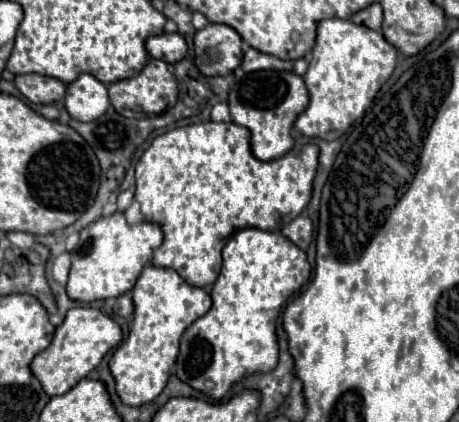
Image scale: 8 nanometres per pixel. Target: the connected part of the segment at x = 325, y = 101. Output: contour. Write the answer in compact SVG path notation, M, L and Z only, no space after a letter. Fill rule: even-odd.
M324 19L318 23L318 37L312 49L310 67L304 73L304 83L310 95L310 105L296 119L294 129L306 137L334 141L372 105L380 87L390 79L396 67L396 47L382 33L364 25L354 25L350 19Z

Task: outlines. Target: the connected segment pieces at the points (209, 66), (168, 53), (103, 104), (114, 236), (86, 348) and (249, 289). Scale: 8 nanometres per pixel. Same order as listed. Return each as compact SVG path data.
M210 23L194 35L196 67L204 75L230 75L242 61L242 37L228 25Z
M162 33L156 37L150 37L146 41L146 49L154 59L162 59L166 63L178 63L184 59L188 47L180 33Z
M88 73L68 85L64 103L70 117L76 121L96 121L110 107L106 85Z
M114 213L110 217L100 217L80 231L80 243L70 251L72 267L68 275L68 297L74 301L90 303L110 297L120 297L132 289L136 277L140 275L144 263L152 259L154 249L162 245L162 229L154 223L142 221L128 225L124 213Z
M74 307L66 313L64 323L56 327L48 349L44 349L32 359L30 371L42 383L42 389L48 397L62 395L72 389L80 379L84 379L90 371L94 371L102 357L112 351L120 341L122 329L108 315L92 307Z
M242 229L234 233L224 251L222 271L210 291L212 307L206 315L196 319L180 337L180 353L174 365L174 375L190 385L192 389L220 401L232 389L234 383L242 381L252 373L270 373L278 363L278 341L276 341L276 319L282 305L302 289L310 277L310 265L306 253L292 245L280 231L262 231L262 229Z

